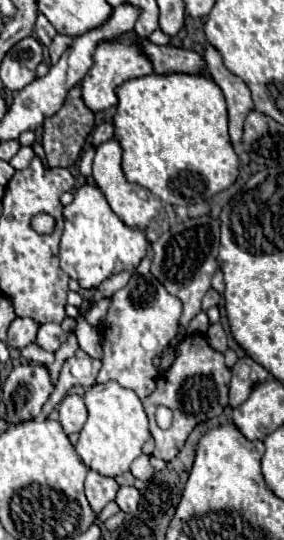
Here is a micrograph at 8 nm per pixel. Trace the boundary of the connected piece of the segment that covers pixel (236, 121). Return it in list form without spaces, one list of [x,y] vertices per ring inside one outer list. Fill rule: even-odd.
[[[206,45],[202,57],[206,61],[206,71],[210,73],[210,77],[218,83],[218,87],[224,93],[224,99],[228,105],[228,119],[230,119],[230,139],[234,145],[238,145],[242,137],[242,125],[244,125],[246,111],[254,107],[250,99],[250,89],[240,77],[236,77],[224,67],[222,55],[216,47]]]

